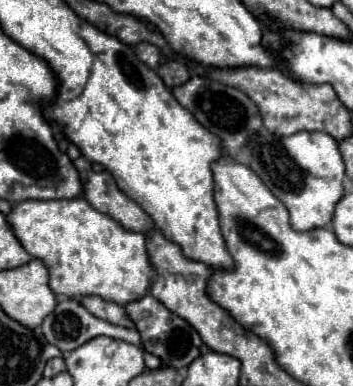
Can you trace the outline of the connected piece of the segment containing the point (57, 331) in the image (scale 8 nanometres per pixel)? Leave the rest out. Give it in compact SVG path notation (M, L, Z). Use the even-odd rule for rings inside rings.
M75 299L59 301L57 307L55 307L55 311L53 311L51 315L45 317L41 329L43 329L45 339L47 339L51 345L59 347L63 353L65 353L65 351L73 351L73 349L81 347L83 343L87 343L89 339L99 337L99 335L107 335L107 337L113 337L113 339L123 339L123 341L129 341L129 343L141 345L141 341L139 341L139 333L137 333L137 331L133 331L133 329L125 329L125 327L119 327L119 325L111 325L111 323L107 323L107 321L103 321L103 319L91 315L91 313L89 313L79 301L75 301Z

